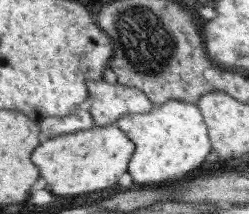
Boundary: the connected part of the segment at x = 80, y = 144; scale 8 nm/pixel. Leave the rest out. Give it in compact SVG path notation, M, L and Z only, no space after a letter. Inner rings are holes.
M114 123L109 126L93 125L72 134L62 134L39 143L30 154L30 161L38 167L40 175L48 183L48 191L53 195L67 198L80 197L92 192L114 187L122 173L127 171L127 163L133 152L133 143Z

